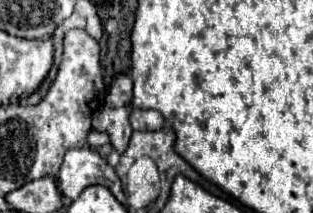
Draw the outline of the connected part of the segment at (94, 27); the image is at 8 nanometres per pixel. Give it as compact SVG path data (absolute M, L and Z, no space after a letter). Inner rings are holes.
M92 16L88 18L88 26L86 26L86 32L94 38L94 40L102 40L102 20L98 16Z

